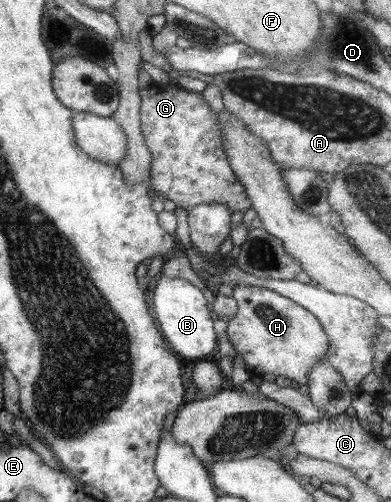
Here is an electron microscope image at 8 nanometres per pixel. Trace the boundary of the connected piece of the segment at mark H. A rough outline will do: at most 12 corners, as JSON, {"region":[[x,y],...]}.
{"region":[[239,284],[226,336],[247,373],[304,390],[329,346],[289,298]]}

